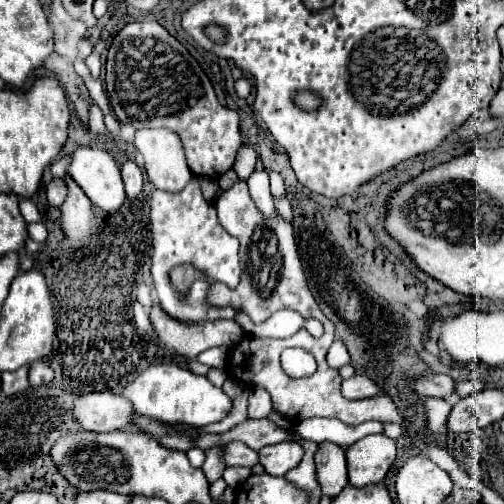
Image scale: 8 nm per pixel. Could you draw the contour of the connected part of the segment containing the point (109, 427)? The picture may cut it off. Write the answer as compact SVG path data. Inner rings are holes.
M112 392L80 394L80 396L76 396L72 410L74 410L76 422L84 430L94 430L94 432L112 432L112 430L118 430L118 428L126 428L126 424L130 422L130 412L134 412L130 408L128 400L122 400L120 394L112 394Z

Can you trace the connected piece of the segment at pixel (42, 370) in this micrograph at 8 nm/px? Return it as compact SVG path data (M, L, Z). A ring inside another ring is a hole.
M36 360L30 366L30 384L32 386L42 386L42 384L50 384L54 380L54 370L50 368L50 364L46 360Z

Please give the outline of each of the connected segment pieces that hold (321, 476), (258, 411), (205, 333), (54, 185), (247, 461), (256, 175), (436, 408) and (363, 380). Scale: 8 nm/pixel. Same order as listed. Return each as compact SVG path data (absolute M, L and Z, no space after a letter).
M320 442L316 452L316 474L322 494L334 498L344 486L348 486L344 448L334 442Z
M252 388L248 398L248 416L250 418L268 418L272 412L270 394L264 388Z
M158 302L152 304L150 322L152 322L152 328L154 328L154 336L156 336L154 344L160 346L160 348L166 348L166 350L174 350L176 354L180 354L184 358L196 358L198 352L202 352L206 348L212 348L212 346L234 346L244 336L244 330L234 320L214 320L214 322L206 320L202 324L200 322L178 324L178 320L170 318Z
M52 180L48 186L46 186L46 198L50 202L50 206L60 206L62 200L66 196L66 184L64 180Z
M230 442L226 444L226 466L256 466L260 464L258 452L246 446L244 442Z
M254 170L252 176L248 178L248 188L250 188L250 196L256 204L256 208L266 216L266 218L276 218L278 210L274 206L270 188L268 188L268 174L264 170Z
M426 398L424 406L426 406L426 416L428 416L428 428L432 432L448 432L446 420L450 416L452 404L442 398Z
M354 374L352 378L342 382L342 396L348 400L372 398L378 394L378 390L380 388L368 376L360 376L360 374Z

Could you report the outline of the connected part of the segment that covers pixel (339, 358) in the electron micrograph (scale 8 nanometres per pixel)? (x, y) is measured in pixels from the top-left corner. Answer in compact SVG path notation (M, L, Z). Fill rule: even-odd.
M336 338L336 340L332 342L326 360L328 360L328 364L330 364L332 368L342 368L342 366L350 364L350 354L348 354L348 350L346 350L346 346L344 346L344 342L342 342L340 338Z

